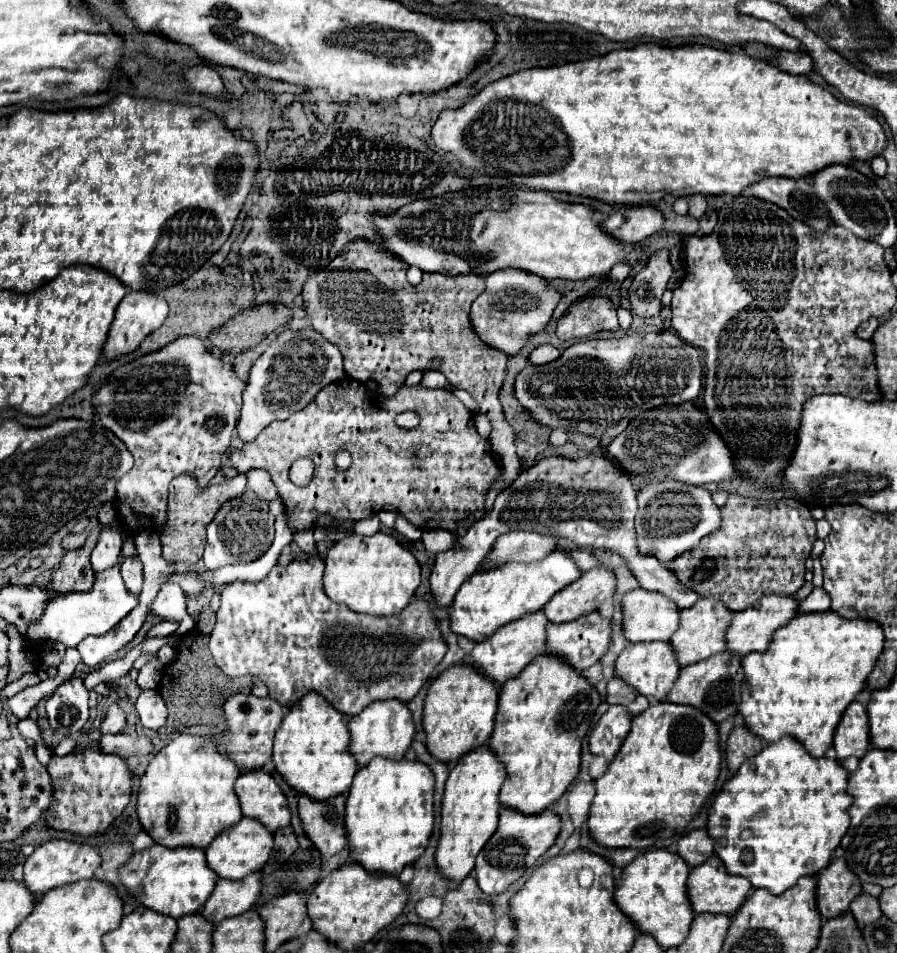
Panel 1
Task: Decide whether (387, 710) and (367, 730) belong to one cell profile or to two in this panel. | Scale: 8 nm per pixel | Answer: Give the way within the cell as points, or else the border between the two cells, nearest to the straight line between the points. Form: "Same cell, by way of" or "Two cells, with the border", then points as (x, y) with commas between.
Same cell, by way of (365, 722)

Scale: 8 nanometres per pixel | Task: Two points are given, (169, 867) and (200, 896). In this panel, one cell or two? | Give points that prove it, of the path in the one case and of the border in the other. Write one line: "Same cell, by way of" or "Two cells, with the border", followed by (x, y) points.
Same cell, by way of (201, 880)

